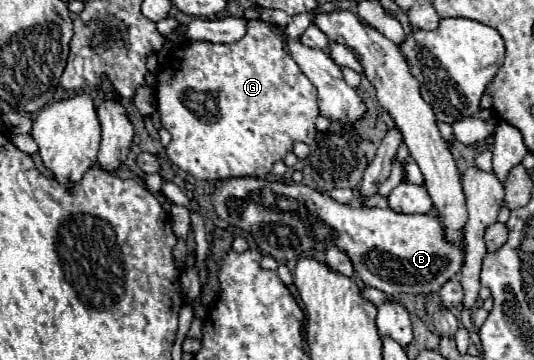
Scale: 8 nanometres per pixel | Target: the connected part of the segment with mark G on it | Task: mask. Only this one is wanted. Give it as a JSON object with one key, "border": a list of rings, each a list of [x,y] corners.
{"border":[[[250,21],[242,41],[230,45],[190,41],[174,49],[158,73],[156,105],[162,127],[172,135],[166,147],[168,159],[196,179],[208,181],[244,175],[266,177],[272,165],[294,149],[294,143],[312,143],[316,135],[316,117],[320,115],[316,87],[282,49],[282,39],[262,21]]]}

